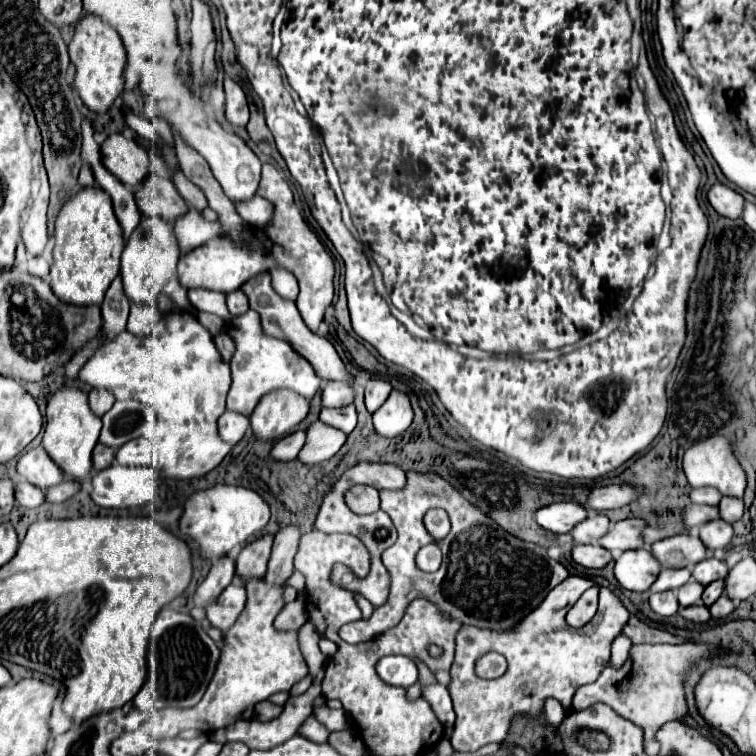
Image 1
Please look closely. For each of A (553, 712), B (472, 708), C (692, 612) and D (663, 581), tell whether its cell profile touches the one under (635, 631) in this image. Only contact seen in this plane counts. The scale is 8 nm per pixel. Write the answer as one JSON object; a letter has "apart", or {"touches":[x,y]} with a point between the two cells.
{"A":"apart","B":{"touches":[625,624]},"C":"apart","D":"apart"}

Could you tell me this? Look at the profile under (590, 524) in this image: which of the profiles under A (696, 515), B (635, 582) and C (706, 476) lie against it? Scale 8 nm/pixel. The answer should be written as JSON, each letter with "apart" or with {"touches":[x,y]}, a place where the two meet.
{"A":"apart","B":"apart","C":"apart"}

